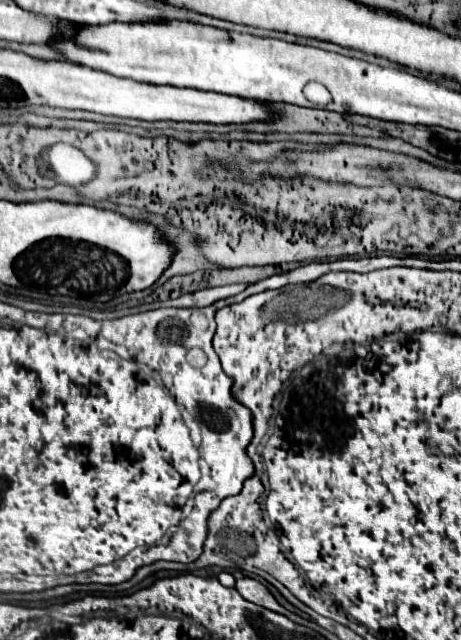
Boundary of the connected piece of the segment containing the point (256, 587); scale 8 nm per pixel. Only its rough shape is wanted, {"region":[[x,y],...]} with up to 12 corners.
{"region":[[237,580],[237,590],[247,602],[277,614],[289,614],[261,582]]}

